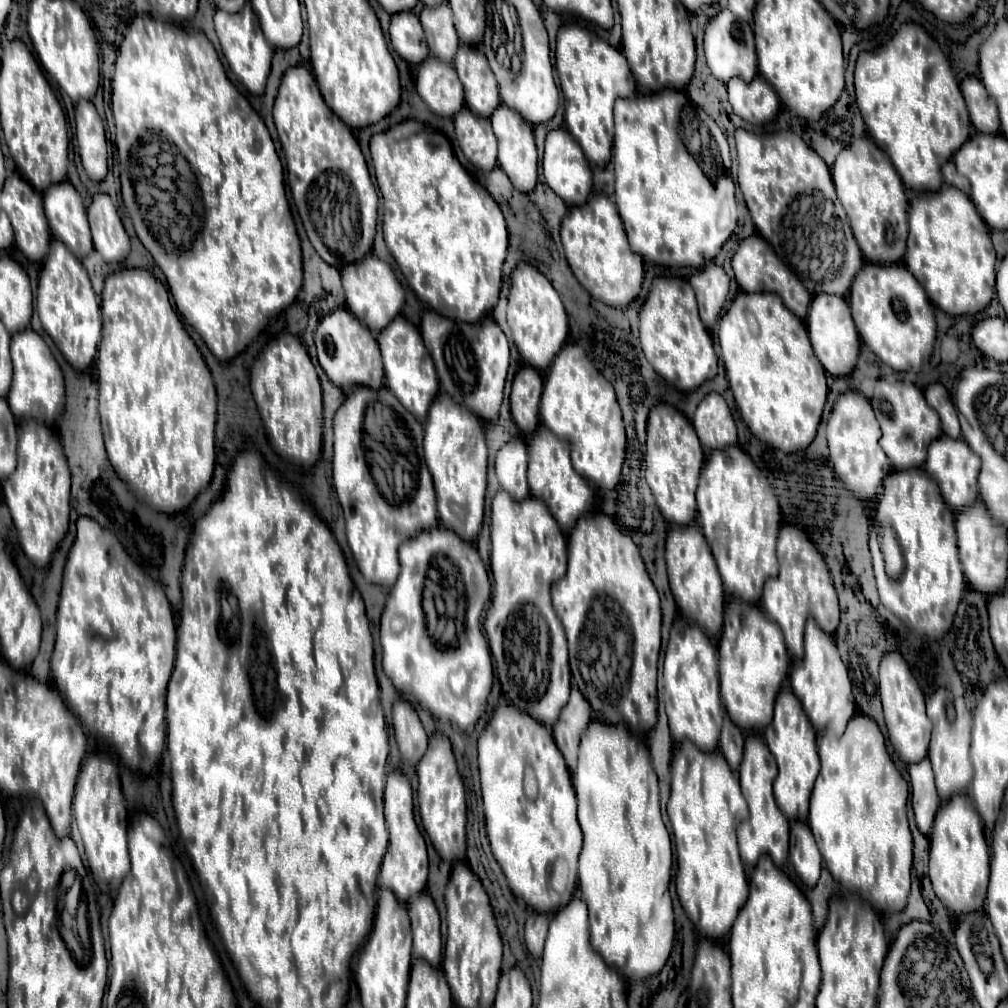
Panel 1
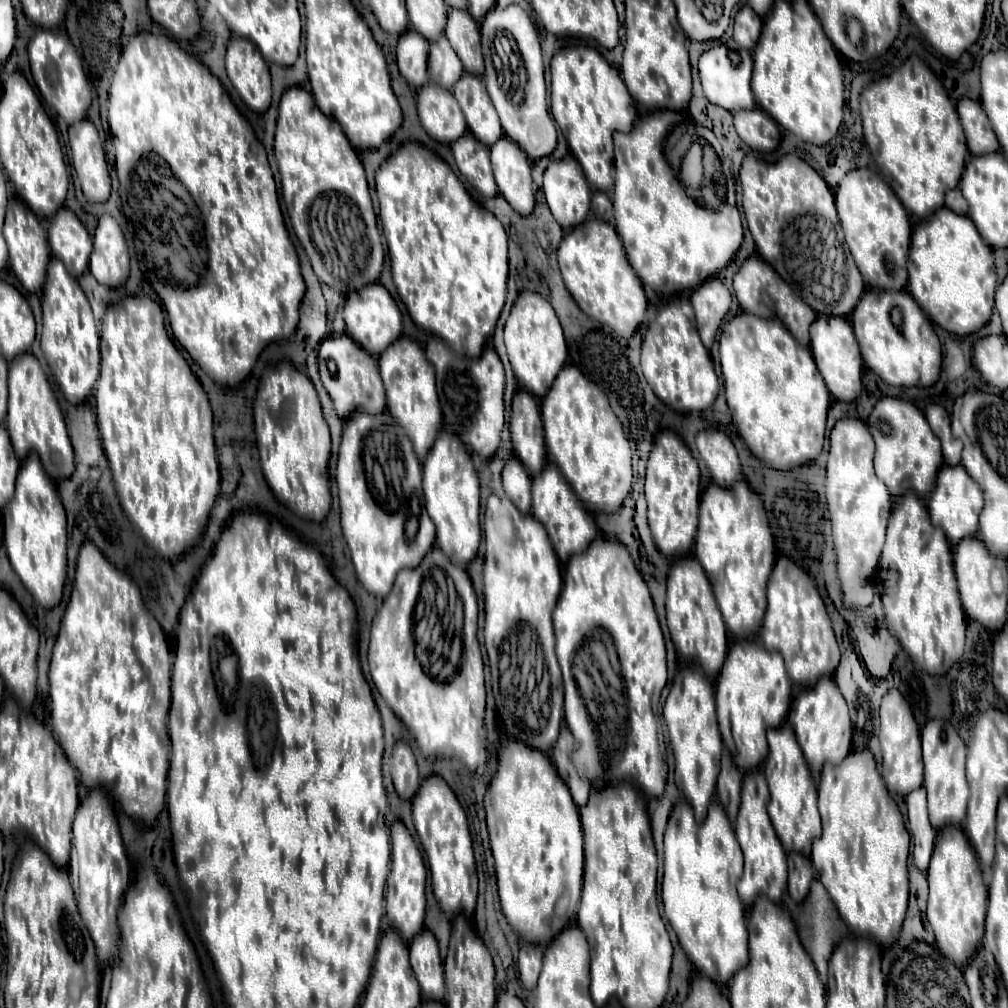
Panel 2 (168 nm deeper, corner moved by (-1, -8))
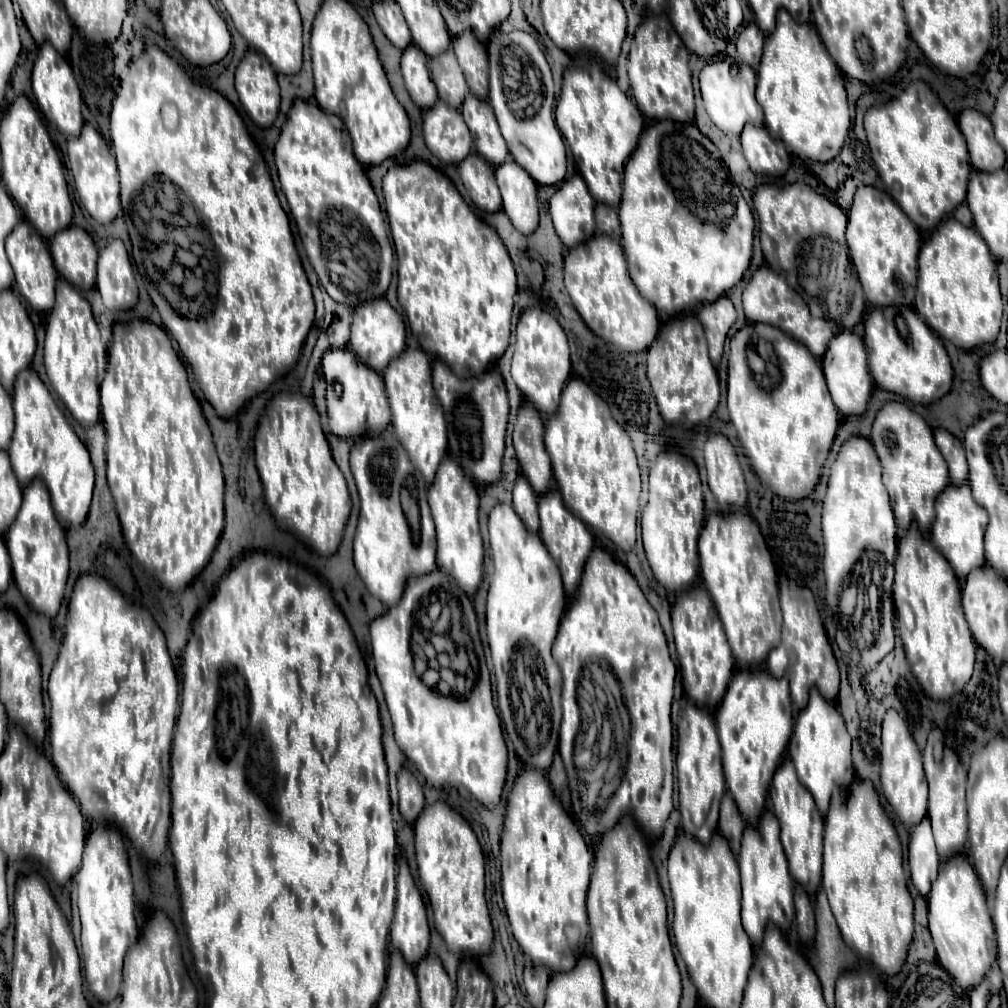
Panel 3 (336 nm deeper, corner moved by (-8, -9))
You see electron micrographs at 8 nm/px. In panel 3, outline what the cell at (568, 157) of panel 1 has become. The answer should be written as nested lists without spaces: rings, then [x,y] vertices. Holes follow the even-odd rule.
[[[573,174],[563,186],[551,196],[549,212],[555,230],[567,248],[585,242],[595,232],[593,218],[595,200],[587,190],[581,174]]]

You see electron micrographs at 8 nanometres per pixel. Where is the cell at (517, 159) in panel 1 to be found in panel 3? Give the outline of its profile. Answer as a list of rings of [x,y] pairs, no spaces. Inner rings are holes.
[[[513,158],[499,164],[495,176],[503,196],[503,210],[521,234],[531,234],[539,224],[535,180]]]

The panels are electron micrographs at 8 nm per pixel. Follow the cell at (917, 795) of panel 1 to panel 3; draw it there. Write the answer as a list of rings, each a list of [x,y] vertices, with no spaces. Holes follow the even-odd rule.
[[[927,816],[913,826],[909,842],[909,870],[919,894],[927,896],[939,870],[939,854],[933,840],[931,820]]]

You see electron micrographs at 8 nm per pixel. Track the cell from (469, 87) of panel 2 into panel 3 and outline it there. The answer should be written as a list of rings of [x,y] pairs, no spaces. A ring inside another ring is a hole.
[[[469,92],[461,106],[461,114],[471,130],[475,150],[483,154],[483,158],[487,158],[487,162],[491,162],[493,166],[505,162],[509,158],[509,150],[489,102]]]

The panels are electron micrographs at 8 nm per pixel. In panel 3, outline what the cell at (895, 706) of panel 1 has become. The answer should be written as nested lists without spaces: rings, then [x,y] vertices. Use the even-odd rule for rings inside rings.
[[[887,710],[881,734],[881,788],[885,800],[897,812],[901,822],[911,828],[927,814],[927,778],[923,770],[923,756],[909,732],[907,722],[897,710]]]

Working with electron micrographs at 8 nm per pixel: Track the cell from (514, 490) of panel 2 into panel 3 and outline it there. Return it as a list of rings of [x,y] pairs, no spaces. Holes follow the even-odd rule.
[[[519,476],[513,488],[513,508],[531,532],[539,532],[539,514],[537,514],[537,494],[527,482],[525,476]]]

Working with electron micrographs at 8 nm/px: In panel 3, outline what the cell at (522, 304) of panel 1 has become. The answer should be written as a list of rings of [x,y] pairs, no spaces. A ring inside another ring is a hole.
[[[527,308],[517,324],[517,342],[515,342],[515,354],[511,364],[511,376],[523,396],[543,414],[553,414],[559,406],[561,390],[571,374],[571,354],[569,354],[569,342],[567,334],[557,322],[555,316],[551,316],[543,308]]]

